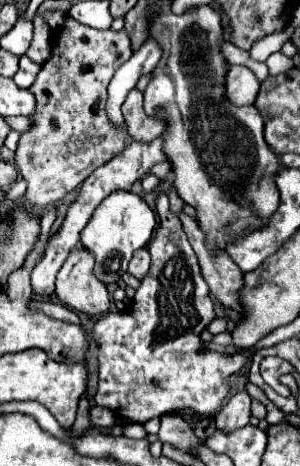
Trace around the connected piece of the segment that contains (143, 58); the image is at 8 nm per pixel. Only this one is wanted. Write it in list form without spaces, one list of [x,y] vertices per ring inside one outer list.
[[[147,38],[141,48],[137,52],[133,52],[133,56],[115,72],[107,92],[109,92],[109,104],[107,104],[107,112],[111,116],[111,122],[115,124],[123,124],[123,114],[121,114],[121,104],[127,96],[127,92],[131,88],[135,88],[137,80],[143,74],[149,74],[155,70],[155,66],[159,64],[163,56],[163,48],[159,46],[159,42],[155,38]]]

